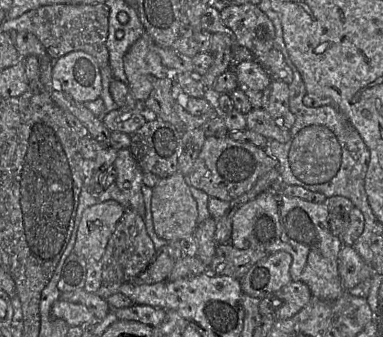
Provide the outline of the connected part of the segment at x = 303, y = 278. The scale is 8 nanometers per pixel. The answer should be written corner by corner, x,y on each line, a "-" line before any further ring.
271,187
257,197
235,208
232,213
230,242
238,249
261,250
268,254
286,251
292,256
290,275
293,281
305,283
312,296
333,301
346,292
338,271
338,256
344,245
340,236
331,232
329,211
324,203
314,203
285,195
278,187

